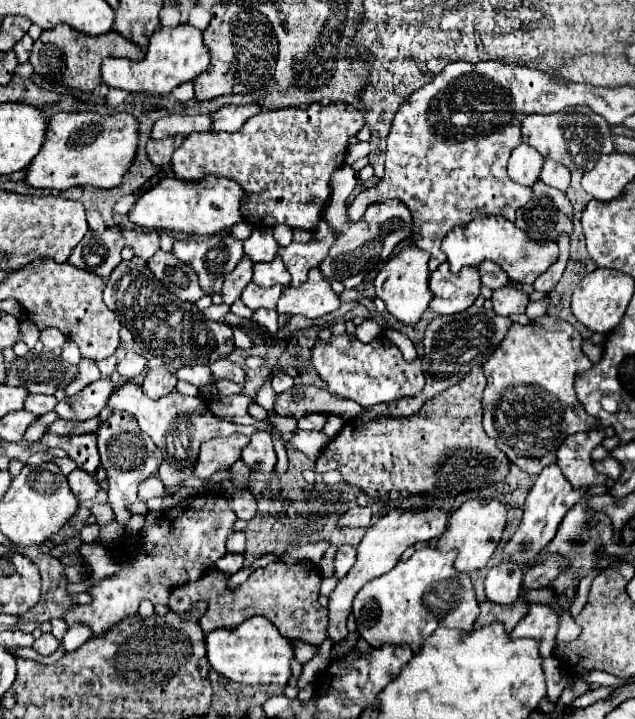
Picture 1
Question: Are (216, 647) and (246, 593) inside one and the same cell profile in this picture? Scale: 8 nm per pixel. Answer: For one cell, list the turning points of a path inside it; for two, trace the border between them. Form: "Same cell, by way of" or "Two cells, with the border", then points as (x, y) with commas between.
Two cells, with the border (206, 635), (219, 628), (237, 627), (253, 616), (264, 616), (275, 625), (275, 628), (285, 638), (290, 639)

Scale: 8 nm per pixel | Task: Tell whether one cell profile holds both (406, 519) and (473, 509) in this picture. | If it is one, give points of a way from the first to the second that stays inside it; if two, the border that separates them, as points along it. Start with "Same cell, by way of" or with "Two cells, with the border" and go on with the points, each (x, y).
Two cells, with the border (437, 538), (439, 538), (439, 536), (441, 536), (441, 534), (445, 532), (446, 525), (448, 524), (449, 514)

